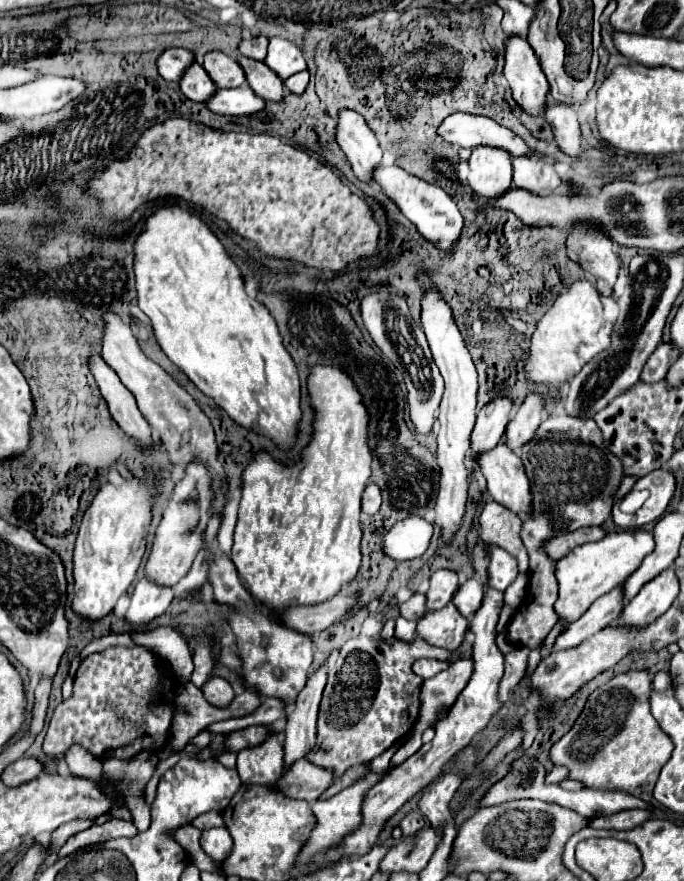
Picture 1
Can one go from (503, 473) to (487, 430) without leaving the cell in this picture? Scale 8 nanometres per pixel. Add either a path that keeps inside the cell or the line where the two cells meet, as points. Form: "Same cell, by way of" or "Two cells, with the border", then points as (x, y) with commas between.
Two cells, with the border (473, 457), (477, 456), (480, 452), (485, 452), (488, 451), (490, 448), (495, 447), (495, 445), (497, 445), (497, 443), (504, 438)

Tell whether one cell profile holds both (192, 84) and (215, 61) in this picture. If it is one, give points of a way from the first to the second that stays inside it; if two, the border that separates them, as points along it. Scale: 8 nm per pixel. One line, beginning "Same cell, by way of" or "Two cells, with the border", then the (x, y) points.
Two cells, with the border (201, 61), (203, 69), (205, 69), (205, 71), (209, 74), (209, 77), (211, 77), (213, 83), (216, 83), (216, 86), (218, 88)

